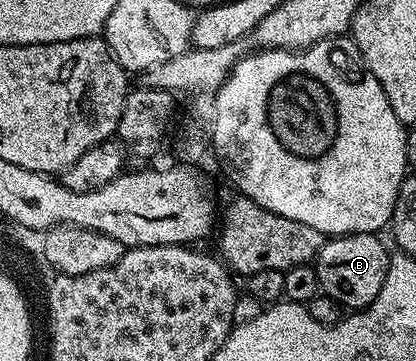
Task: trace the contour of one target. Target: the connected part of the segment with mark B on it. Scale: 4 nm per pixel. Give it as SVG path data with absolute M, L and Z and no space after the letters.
M370 232L328 239L313 261L322 295L333 298L347 310L369 307L373 298L381 294L387 268L393 262L392 257L387 257L387 248L379 239L378 235Z

